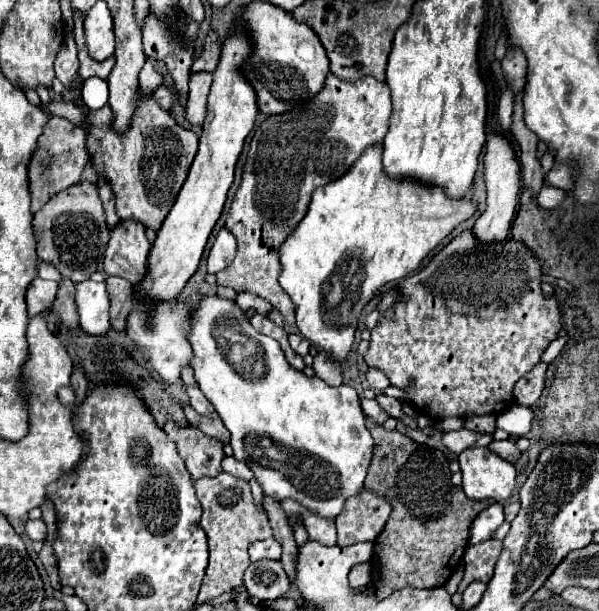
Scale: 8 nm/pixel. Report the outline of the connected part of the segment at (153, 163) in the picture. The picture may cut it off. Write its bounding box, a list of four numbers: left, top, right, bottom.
[82,92,198,230]

